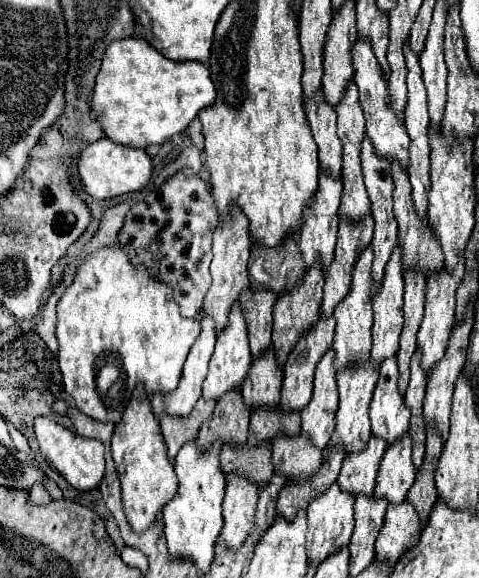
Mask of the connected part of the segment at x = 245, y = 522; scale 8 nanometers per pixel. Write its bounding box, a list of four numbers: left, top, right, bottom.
[222,472,258,548]

